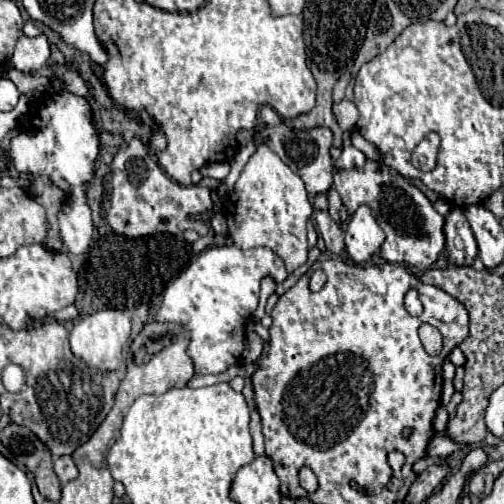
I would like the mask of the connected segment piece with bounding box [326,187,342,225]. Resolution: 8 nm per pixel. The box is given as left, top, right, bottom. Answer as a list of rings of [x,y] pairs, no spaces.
[[[332,187],[332,189],[328,189],[326,191],[326,199],[328,199],[328,205],[330,205],[330,215],[338,221],[338,225],[340,225],[340,217],[338,217],[338,211],[340,211],[340,207],[342,207],[342,201],[340,201],[340,195],[338,195],[338,191]]]

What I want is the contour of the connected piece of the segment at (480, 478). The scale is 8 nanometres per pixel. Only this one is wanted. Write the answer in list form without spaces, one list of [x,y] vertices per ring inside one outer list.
[[[476,471],[476,475],[472,475],[472,479],[468,479],[468,489],[472,495],[482,495],[484,491],[484,471]]]

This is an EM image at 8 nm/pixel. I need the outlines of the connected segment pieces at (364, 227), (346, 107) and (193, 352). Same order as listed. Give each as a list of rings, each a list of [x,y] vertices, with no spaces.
[[[362,205],[348,221],[346,227],[346,253],[352,263],[360,265],[368,261],[384,243],[384,231],[374,221],[370,209]]]
[[[344,99],[342,103],[334,105],[334,113],[336,113],[336,119],[338,123],[342,125],[344,131],[352,131],[356,127],[356,121],[358,121],[358,109],[352,101]]]
[[[210,247],[194,259],[188,269],[176,277],[164,293],[164,301],[160,305],[160,311],[156,315],[158,321],[180,321],[190,329],[190,347],[188,353],[194,359],[196,375],[206,375],[206,373],[222,373],[230,365],[240,363],[240,355],[244,349],[244,329],[248,319],[254,315],[258,307],[258,293],[260,293],[260,281],[264,277],[272,277],[274,283],[282,283],[286,279],[286,269],[282,259],[272,253],[270,249],[258,247],[258,249],[248,249],[242,251],[238,247]]]

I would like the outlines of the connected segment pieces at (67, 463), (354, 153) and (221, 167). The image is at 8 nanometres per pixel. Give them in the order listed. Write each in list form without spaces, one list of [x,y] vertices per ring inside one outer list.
[[[70,455],[58,457],[58,459],[54,461],[54,473],[58,475],[58,479],[60,479],[62,485],[68,483],[68,481],[72,481],[72,479],[76,479],[76,475],[78,475],[76,465],[74,465],[74,461],[72,461]]]
[[[346,147],[346,149],[342,149],[342,155],[340,155],[340,159],[336,161],[336,167],[338,169],[352,169],[352,167],[362,167],[364,165],[364,161],[366,161],[366,157],[356,149],[356,147]]]
[[[208,163],[200,169],[203,177],[211,177],[214,179],[224,179],[230,171],[228,163]]]

